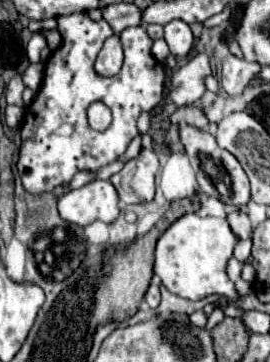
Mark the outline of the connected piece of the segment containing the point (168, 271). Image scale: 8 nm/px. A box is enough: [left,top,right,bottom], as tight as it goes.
[153,214,241,302]

